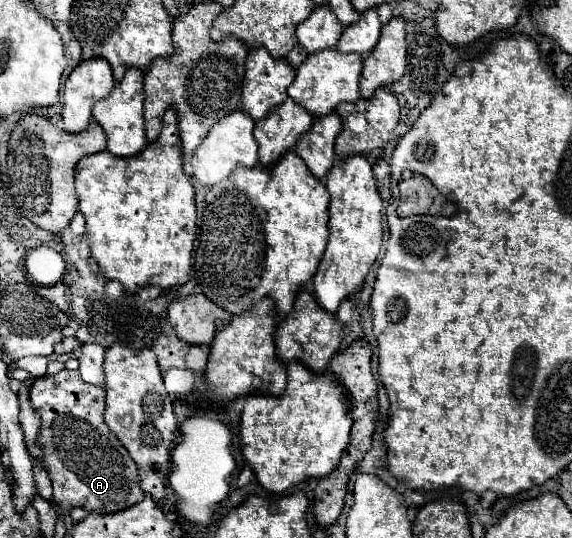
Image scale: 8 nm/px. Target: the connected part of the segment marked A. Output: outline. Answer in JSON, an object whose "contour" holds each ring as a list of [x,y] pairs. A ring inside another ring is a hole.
{"contour":[[[63,369],[51,377],[39,377],[31,385],[29,399],[41,419],[37,443],[41,443],[43,463],[53,483],[53,497],[65,513],[81,521],[91,511],[115,513],[143,499],[135,461],[103,421],[103,387],[87,385],[79,371]]]}

